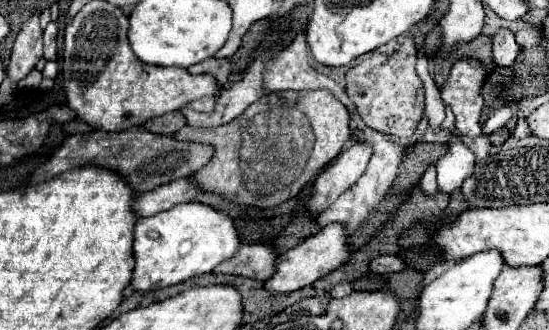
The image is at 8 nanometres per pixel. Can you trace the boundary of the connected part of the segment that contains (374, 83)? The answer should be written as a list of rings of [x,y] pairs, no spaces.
[[[407,37],[395,55],[373,55],[363,63],[351,67],[345,75],[345,89],[349,99],[357,105],[357,113],[363,123],[379,133],[393,137],[411,137],[423,117],[425,95],[423,83],[415,71],[417,47],[415,37]]]

